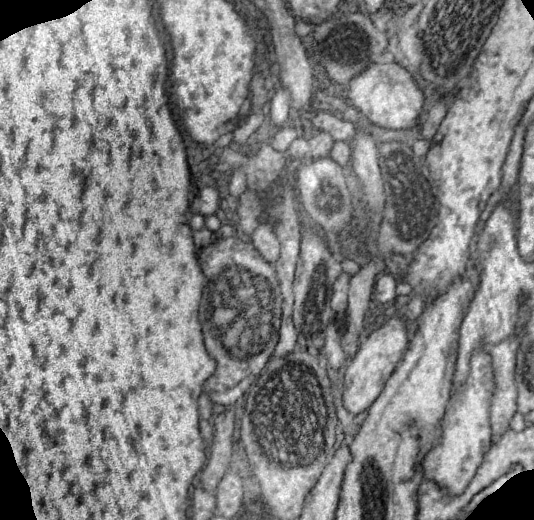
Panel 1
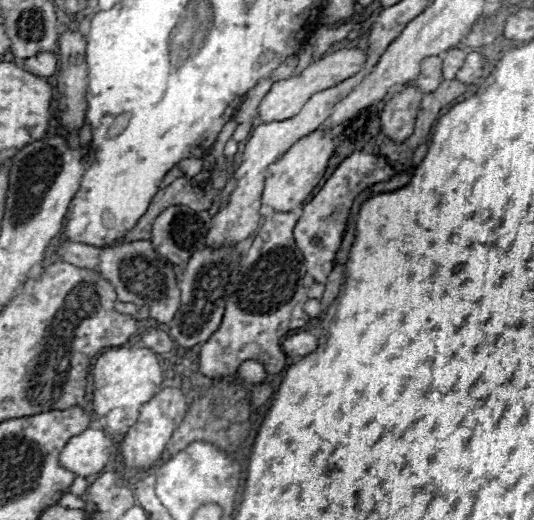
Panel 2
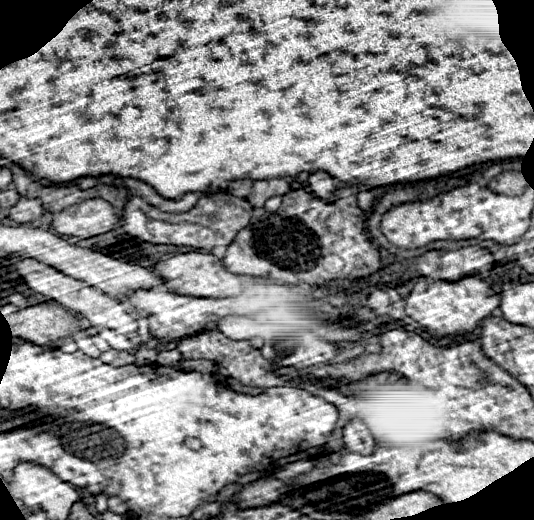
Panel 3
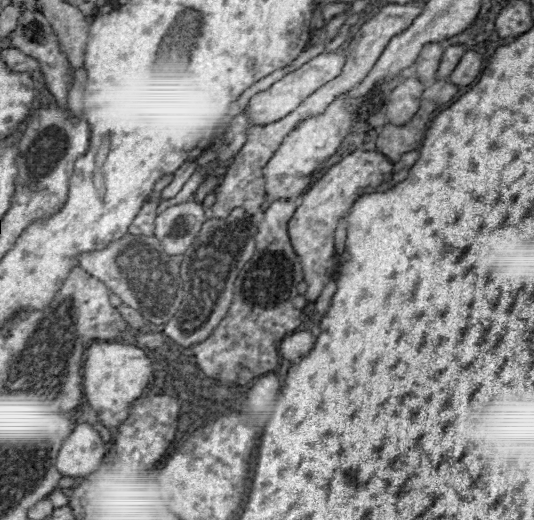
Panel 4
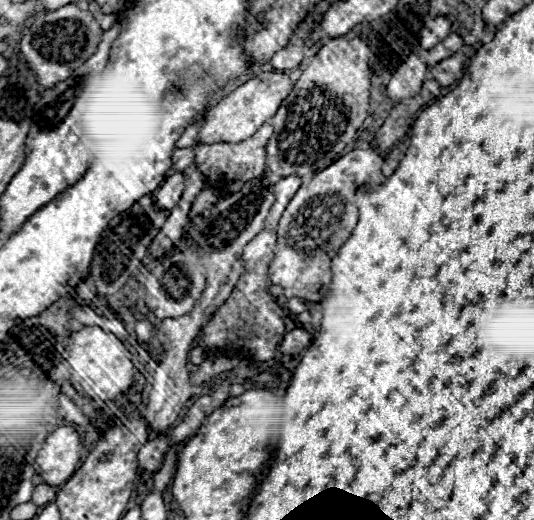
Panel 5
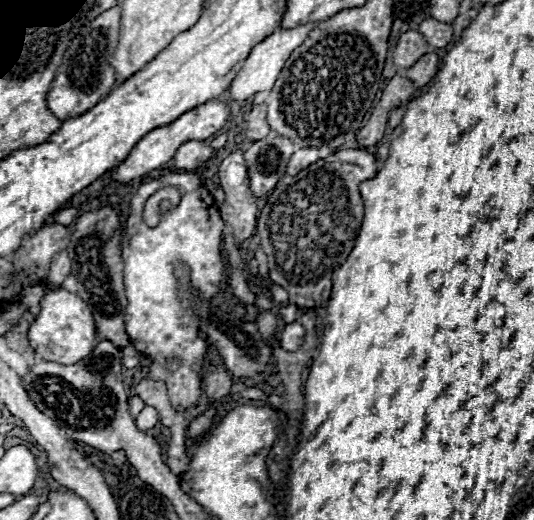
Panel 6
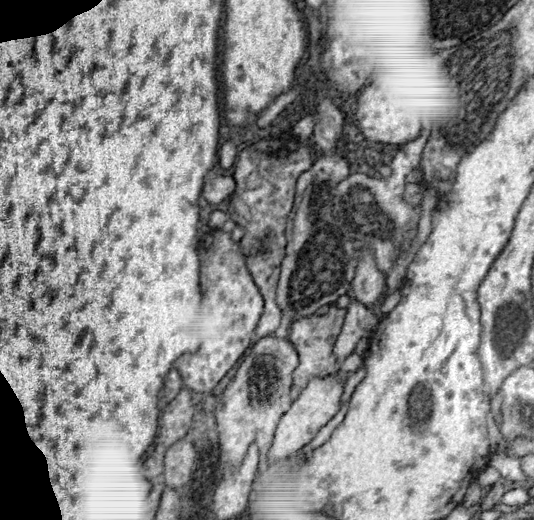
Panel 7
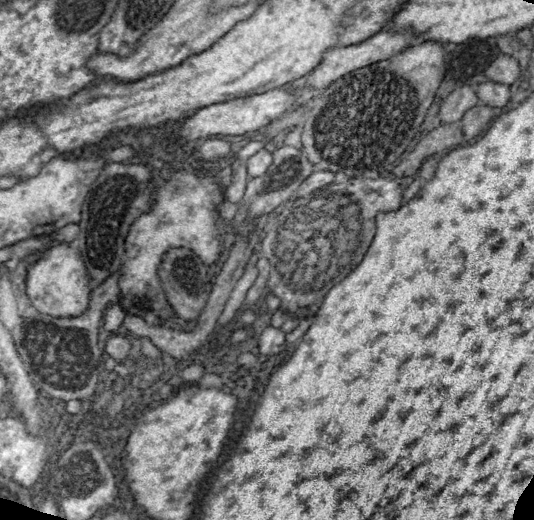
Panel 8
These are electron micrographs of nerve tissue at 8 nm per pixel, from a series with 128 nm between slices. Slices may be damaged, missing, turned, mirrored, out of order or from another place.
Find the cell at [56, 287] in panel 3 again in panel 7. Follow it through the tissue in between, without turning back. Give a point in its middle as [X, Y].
[311, 410]

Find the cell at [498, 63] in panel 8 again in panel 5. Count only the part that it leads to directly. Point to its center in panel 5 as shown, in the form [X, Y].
[435, 31]

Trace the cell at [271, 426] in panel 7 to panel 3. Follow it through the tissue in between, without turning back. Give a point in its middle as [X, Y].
[198, 274]

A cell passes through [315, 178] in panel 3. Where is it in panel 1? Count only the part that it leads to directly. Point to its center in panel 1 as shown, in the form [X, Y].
[206, 201]

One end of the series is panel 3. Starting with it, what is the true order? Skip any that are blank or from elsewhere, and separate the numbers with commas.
3, 2, 4, 7, 5, 1, 8, 6

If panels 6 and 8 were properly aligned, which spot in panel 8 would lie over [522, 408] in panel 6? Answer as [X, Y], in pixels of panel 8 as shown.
[472, 472]

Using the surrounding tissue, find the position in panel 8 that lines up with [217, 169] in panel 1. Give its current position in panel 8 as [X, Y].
[242, 361]

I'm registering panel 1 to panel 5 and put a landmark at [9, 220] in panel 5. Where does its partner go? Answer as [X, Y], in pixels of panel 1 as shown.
[515, 178]

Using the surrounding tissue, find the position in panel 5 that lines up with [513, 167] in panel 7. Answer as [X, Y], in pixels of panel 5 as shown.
[5, 284]

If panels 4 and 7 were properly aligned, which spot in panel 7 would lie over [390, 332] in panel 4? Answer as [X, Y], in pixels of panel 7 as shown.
[129, 224]

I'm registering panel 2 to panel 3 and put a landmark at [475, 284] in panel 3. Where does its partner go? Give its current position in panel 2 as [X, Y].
[138, 425]

